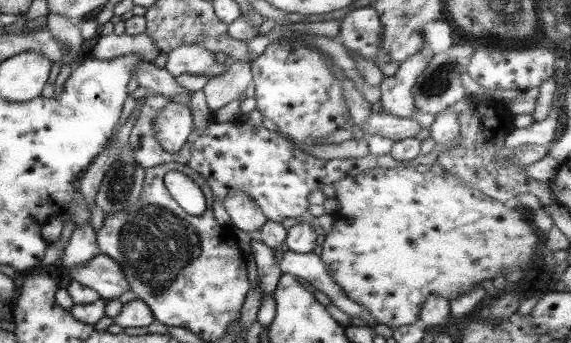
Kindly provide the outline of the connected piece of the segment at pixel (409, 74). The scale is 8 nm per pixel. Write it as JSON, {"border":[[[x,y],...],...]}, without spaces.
{"border":[[[423,41],[421,48],[414,55],[398,65],[394,75],[383,78],[378,86],[381,111],[399,118],[411,116],[414,109],[411,87],[425,70],[432,55],[431,47]]]}

